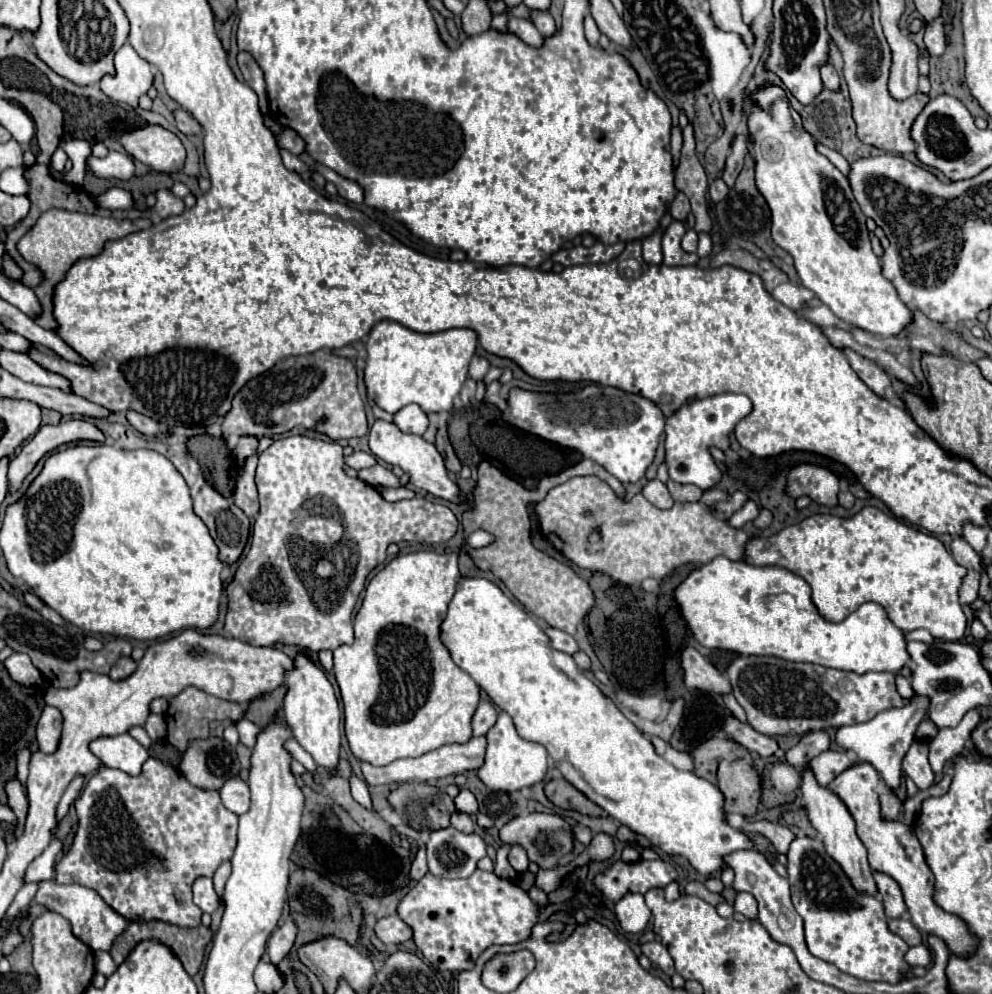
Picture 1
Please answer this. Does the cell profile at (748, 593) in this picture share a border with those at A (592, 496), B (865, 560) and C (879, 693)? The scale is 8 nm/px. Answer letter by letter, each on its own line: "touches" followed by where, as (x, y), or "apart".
A: touches (721, 555)
B: touches (815, 604)
C: touches (817, 664)

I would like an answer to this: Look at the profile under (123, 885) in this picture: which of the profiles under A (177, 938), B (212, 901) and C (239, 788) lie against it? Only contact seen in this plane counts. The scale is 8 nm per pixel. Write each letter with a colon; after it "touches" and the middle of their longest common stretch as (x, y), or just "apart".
A: touches (167, 923)
B: touches (192, 892)
C: touches (225, 806)

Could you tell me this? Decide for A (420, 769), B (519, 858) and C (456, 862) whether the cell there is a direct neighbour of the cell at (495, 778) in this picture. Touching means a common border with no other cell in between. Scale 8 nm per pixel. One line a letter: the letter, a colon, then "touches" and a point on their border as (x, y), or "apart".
A: touches (485, 752)
B: apart
C: apart

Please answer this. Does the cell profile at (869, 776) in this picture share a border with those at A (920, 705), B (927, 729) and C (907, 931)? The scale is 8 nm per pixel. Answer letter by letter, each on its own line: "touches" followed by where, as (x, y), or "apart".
A: touches (874, 768)
B: apart
C: touches (915, 926)

